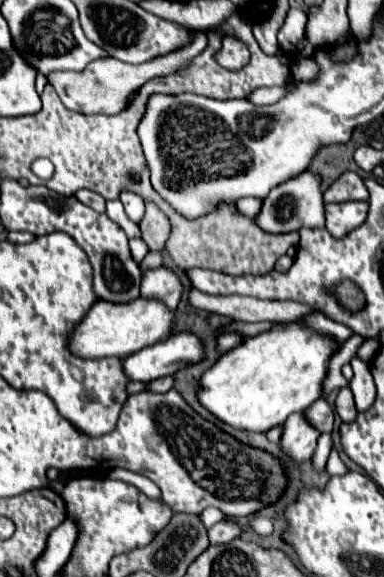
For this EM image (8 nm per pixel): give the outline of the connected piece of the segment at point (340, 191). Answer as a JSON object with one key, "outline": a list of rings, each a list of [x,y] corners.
{"outline":[[[344,172],[323,194],[324,203],[348,202],[348,200],[368,200],[368,190],[362,178],[354,172]]]}

